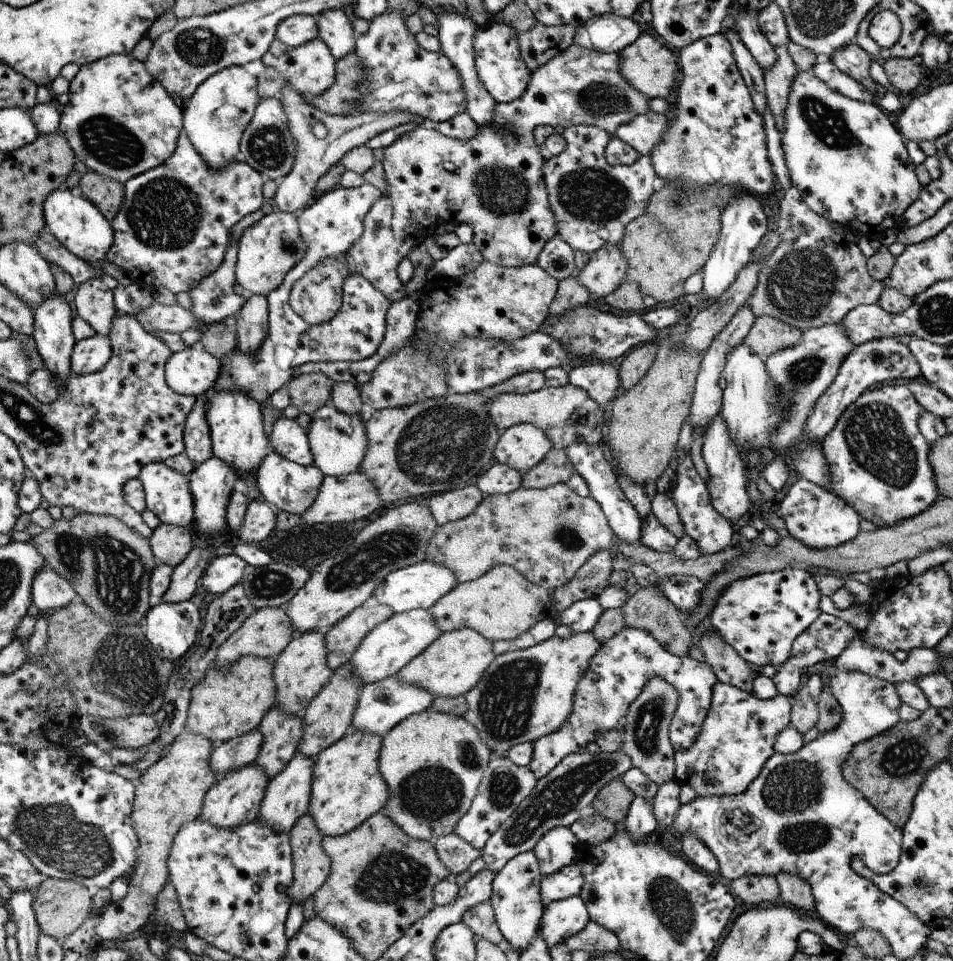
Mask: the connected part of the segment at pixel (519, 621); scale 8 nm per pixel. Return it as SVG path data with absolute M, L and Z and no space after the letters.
M493 566L489 573L474 581L458 583L429 611L437 619L442 632L464 628L476 630L490 642L514 640L521 637L538 622L555 620L551 592L537 583L530 583L524 575L510 566Z

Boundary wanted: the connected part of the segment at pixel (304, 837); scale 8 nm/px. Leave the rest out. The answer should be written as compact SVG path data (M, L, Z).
M308 813L289 832L292 862L293 862L293 880L290 889L286 892L294 904L304 904L309 898L325 885L332 873L332 860L325 854L324 835L314 823L313 816Z

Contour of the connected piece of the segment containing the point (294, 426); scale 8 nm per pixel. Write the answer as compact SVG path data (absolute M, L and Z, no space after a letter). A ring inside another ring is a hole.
M285 416L278 418L269 429L269 444L273 452L302 466L313 464L307 432L295 421Z

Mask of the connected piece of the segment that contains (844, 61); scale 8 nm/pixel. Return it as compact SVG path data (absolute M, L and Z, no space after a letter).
M854 41L846 44L846 46L842 46L840 50L836 50L830 56L830 60L838 70L850 74L850 78L854 78L856 82L862 82L862 86L866 86L866 90L877 92L877 83L869 74L873 58L860 48L860 46L857 46Z

